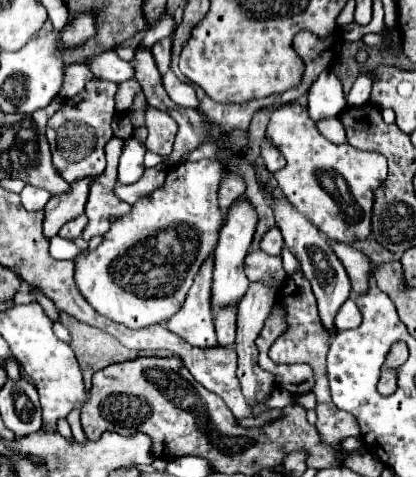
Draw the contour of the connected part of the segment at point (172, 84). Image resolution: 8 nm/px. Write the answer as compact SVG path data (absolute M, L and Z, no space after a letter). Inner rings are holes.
M169 70L165 76L163 76L163 86L169 94L169 98L181 106L187 106L187 108L195 108L197 106L197 96L195 96L195 90L191 84L187 82L181 82L173 70Z

